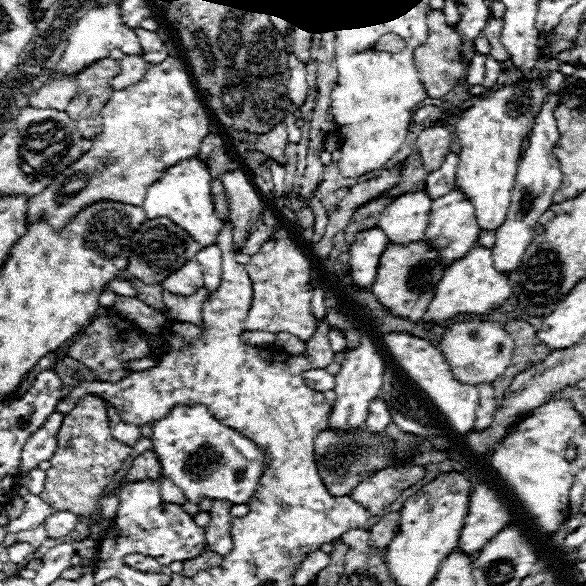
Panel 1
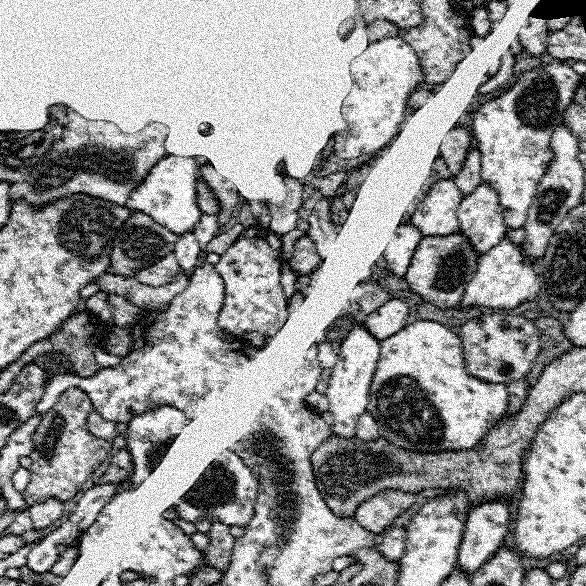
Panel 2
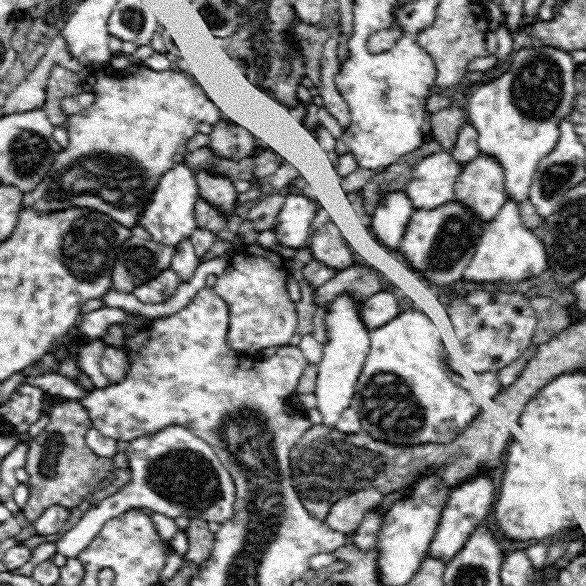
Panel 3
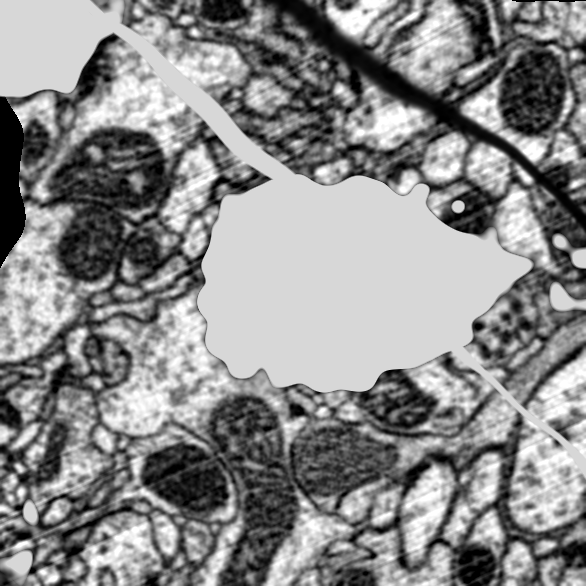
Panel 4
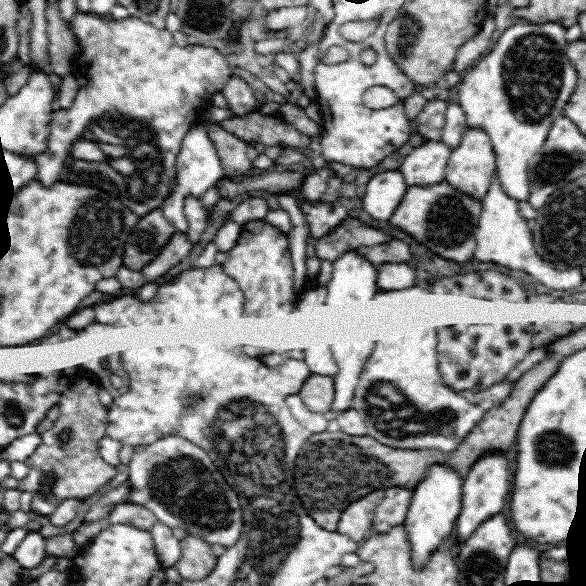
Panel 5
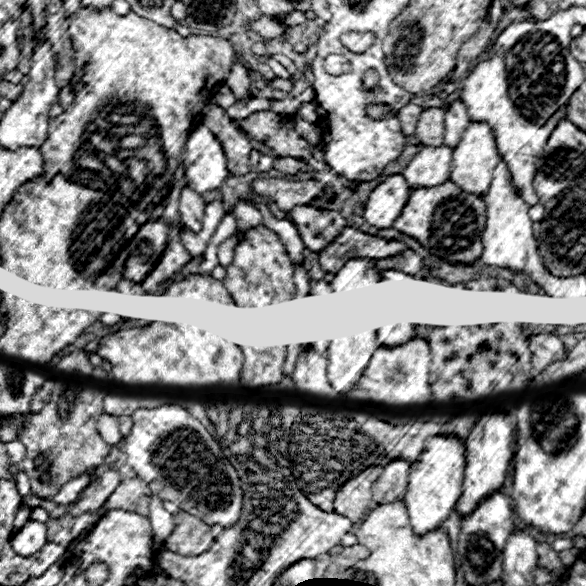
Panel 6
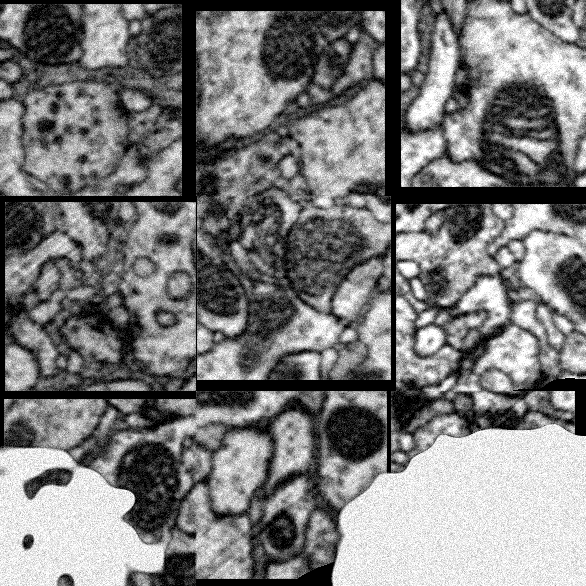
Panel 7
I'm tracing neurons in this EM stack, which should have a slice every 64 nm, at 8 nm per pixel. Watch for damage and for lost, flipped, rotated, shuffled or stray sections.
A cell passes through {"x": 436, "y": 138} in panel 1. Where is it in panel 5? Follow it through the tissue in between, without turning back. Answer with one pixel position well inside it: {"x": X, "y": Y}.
{"x": 431, "y": 121}

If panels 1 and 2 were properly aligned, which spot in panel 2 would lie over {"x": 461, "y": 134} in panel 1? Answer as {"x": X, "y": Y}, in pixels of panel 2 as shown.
{"x": 483, "y": 136}

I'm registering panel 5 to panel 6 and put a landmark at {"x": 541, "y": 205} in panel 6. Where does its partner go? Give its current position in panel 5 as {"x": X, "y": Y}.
{"x": 539, "y": 204}

